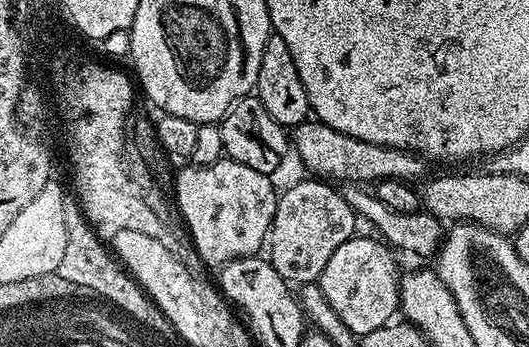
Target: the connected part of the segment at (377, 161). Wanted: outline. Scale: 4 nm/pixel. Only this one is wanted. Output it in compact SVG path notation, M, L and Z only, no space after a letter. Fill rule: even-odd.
M310 119L296 126L291 133L291 149L297 157L310 169L312 176L330 183L376 183L378 181L416 182L416 177L426 176L426 162L415 153L408 153L395 147L383 147L375 143L363 143L363 139L355 139L351 135L343 135L343 131L335 131L335 127L327 127L323 122Z

